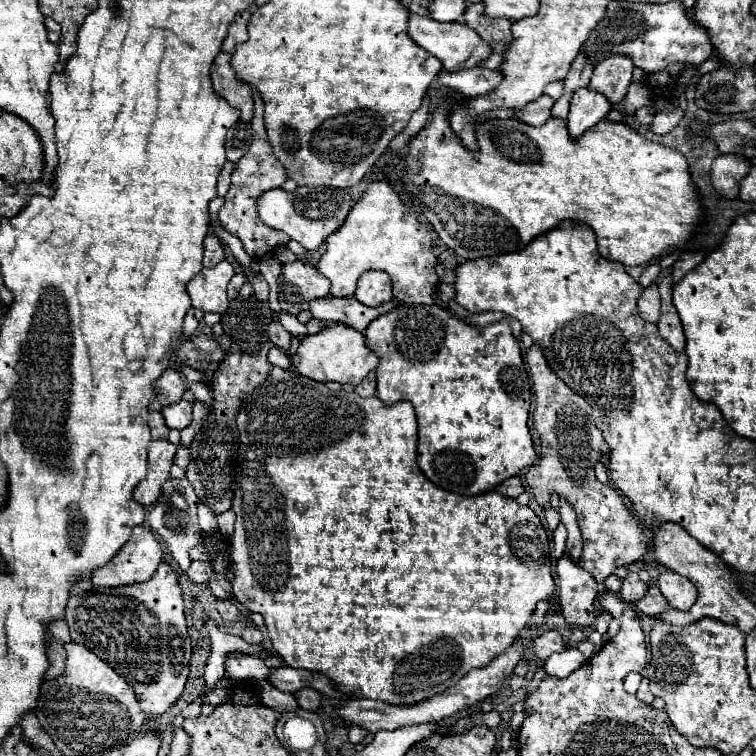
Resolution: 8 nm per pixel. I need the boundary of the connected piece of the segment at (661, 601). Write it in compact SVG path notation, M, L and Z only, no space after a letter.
M651 586L651 588L647 590L647 594L645 594L635 606L637 606L643 614L651 614L651 616L661 614L661 612L665 612L665 610L671 610L669 602L665 600L665 596L659 592L657 586Z

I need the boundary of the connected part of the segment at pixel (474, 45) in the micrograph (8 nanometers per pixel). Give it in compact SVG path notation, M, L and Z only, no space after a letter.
M411 14L411 20L409 20L409 36L421 48L425 48L435 58L439 58L441 64L443 64L443 70L447 70L447 72L455 72L455 70L463 70L463 68L475 68L475 66L479 66L483 60L487 60L493 54L493 46L487 40L483 40L465 22L443 24L443 22L437 22L433 18Z

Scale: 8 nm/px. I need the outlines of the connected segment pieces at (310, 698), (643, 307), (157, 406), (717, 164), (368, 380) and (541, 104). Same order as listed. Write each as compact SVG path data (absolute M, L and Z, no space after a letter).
M303 688L295 694L299 706L303 710L319 710L321 708L321 700L323 700L323 694L319 690L313 690L313 688Z
M651 284L641 294L637 306L639 306L639 316L641 318L645 318L651 324L657 324L657 320L659 320L659 290L657 290L657 284Z
M169 368L169 370L165 370L163 376L157 380L157 386L155 386L155 388L159 390L159 394L157 394L157 398L151 402L149 408L151 408L151 410L161 410L163 406L181 400L183 392L185 392L185 388L187 388L187 378L185 378L181 372Z
M736 154L719 155L712 163L711 167L711 181L714 188L721 190L721 192L735 192L735 198L737 198L737 192L739 192L739 180L749 172L751 164L745 158Z
M369 372L357 386L355 386L355 392L359 396L373 396L377 390L377 384L375 384L375 372Z
M543 94L537 100L529 102L525 108L521 108L521 112L517 112L515 118L525 124L531 124L531 126L543 126L551 118L553 104L555 104L555 100Z

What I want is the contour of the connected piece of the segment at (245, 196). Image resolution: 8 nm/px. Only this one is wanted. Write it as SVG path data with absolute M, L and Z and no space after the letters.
M253 88L253 100L255 100L255 114L251 120L251 130L253 130L253 142L249 152L235 164L235 170L231 174L231 188L225 194L225 204L219 210L219 220L223 224L223 228L231 234L235 234L243 246L245 252L249 252L249 256L253 258L261 258L265 254L273 254L279 246L285 246L289 242L289 236L285 236L285 232L281 230L273 230L267 224L263 224L257 216L257 206L255 200L259 196L259 192L271 190L271 188L281 188L281 184L285 182L285 168L281 166L281 162L277 160L277 156L273 154L273 148L267 140L267 130L263 124L263 98L259 96L259 92Z

